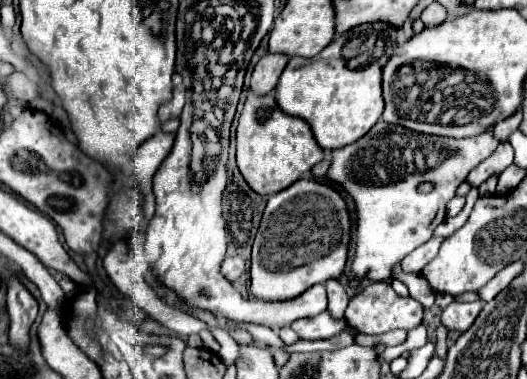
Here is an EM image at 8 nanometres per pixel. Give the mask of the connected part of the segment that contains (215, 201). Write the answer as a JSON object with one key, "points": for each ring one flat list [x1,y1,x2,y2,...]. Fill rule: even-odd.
{"points":[[237,74,234,91,231,94,231,98,229,98,229,102,227,102,225,120,223,120,223,126,221,126,221,146,223,146,223,150,219,154,219,160,215,164,213,174,205,182,197,182,195,174,191,170,191,132,189,130,191,130,193,106,192,91,187,92,185,108,183,108,183,114,181,114,181,126,179,126,179,130,175,134,175,144,173,144,171,152,167,154,167,158,161,162,161,166,157,168,157,172,153,176,153,192,155,192,155,198,157,198,157,210,155,210,155,216,153,216,153,220,151,220,149,228,147,228,145,258,147,258,147,264,151,264,153,272,159,276,159,280,165,286,173,288,187,304,193,304,193,306,199,306,199,308,207,308,215,316,225,316,229,320,255,322,255,324,263,324,263,326,269,326,269,328,283,328,283,326,289,326,293,320,311,318,311,316,317,316,323,310,327,310,327,294,325,294,325,286,323,284,311,286,305,294,297,296,295,300,261,302,261,300,255,300,255,298,245,300,231,286,231,282,219,272,219,266,221,266,221,262,225,258,225,248,227,248,227,232,225,232,225,220,223,220,223,192,225,192,225,186,227,186,227,160,225,160,225,154,229,154,229,128,231,128,231,122,233,122,236,113,243,85,244,75]]}

